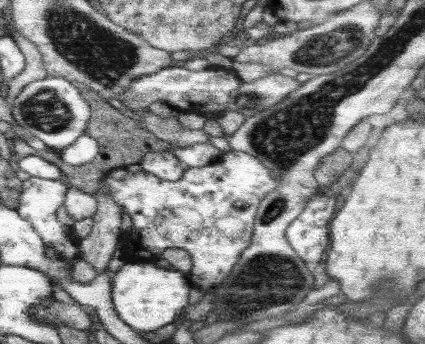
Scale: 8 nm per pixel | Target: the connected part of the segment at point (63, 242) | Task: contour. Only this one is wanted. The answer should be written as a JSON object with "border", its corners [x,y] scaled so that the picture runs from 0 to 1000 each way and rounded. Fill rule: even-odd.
{"border":[[[71,515],[54,529],[54,552],[47,570],[47,599],[38,599],[42,625],[68,642],[75,660],[89,674],[106,718],[125,718],[132,730],[132,747],[155,765],[155,788],[167,794],[169,770],[188,750],[188,721],[184,695],[174,686],[172,663],[155,657],[136,642],[132,625],[136,605],[151,596],[155,561],[160,558],[160,532],[151,515],[136,520],[99,520],[94,515]]]}

